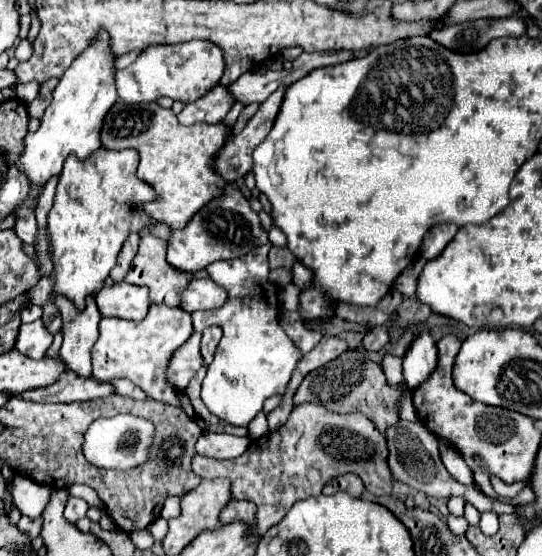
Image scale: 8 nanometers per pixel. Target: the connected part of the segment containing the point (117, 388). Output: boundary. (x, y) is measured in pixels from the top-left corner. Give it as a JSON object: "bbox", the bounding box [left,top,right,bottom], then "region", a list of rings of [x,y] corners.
{"bbox":[107,378,147,400],"region":[[[119,378],[119,380],[107,380],[111,386],[113,386],[113,394],[121,394],[121,396],[129,396],[129,398],[137,398],[137,400],[145,400],[147,394],[137,388],[133,382],[125,380],[125,378]]]}

